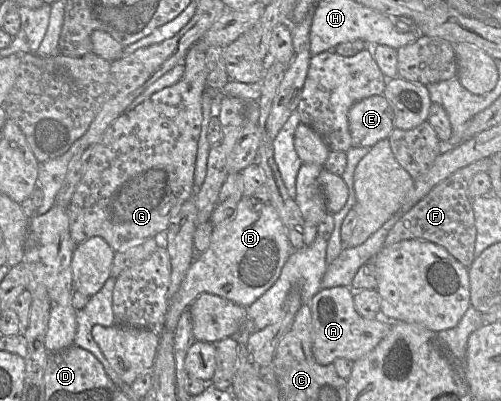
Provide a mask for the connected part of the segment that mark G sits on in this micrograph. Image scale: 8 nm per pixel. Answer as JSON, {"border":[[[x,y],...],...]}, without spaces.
{"border":[[[202,41],[194,43],[184,57],[182,78],[176,84],[153,93],[132,110],[122,113],[106,128],[94,146],[67,207],[69,230],[76,245],[91,237],[101,237],[113,251],[125,251],[136,243],[154,238],[158,233],[165,233],[182,204],[189,198],[195,199],[194,172],[203,122],[203,93],[208,77],[206,49]]]}

